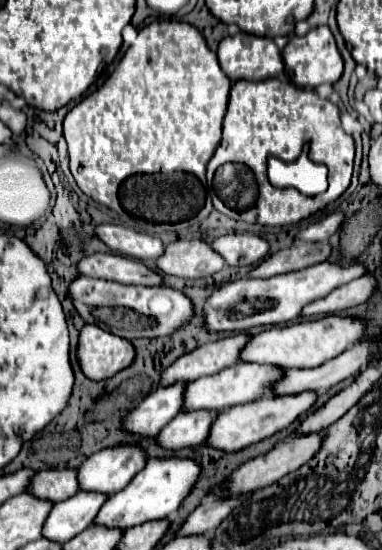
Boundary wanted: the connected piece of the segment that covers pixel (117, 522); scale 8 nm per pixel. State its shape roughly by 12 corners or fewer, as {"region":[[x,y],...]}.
{"region":[[149,459],[95,523],[129,529],[171,517],[201,465]]}

